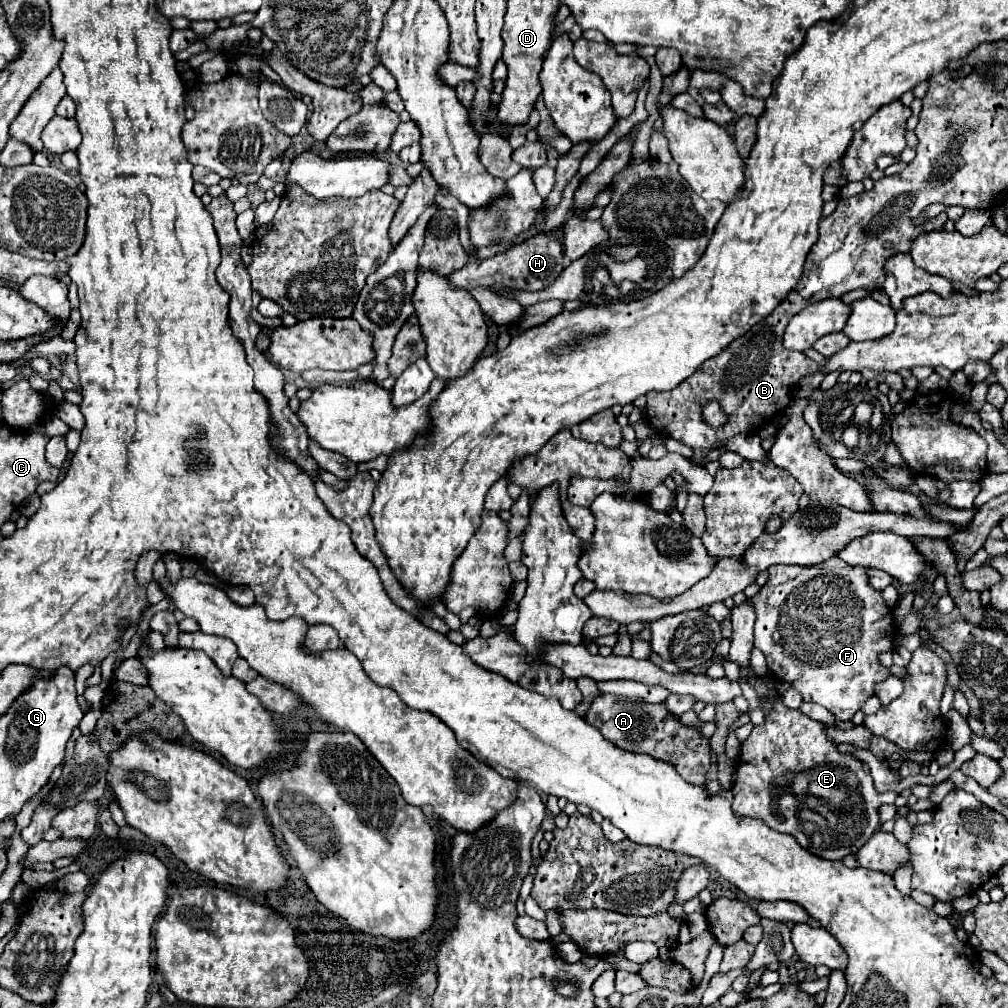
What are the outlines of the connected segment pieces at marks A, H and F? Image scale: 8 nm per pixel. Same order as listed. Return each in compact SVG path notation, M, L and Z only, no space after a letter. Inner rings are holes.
M606 693L594 699L586 717L590 725L598 727L604 737L620 749L632 753L648 753L660 761L672 763L686 781L706 781L706 771L710 767L710 741L702 739L694 727L680 725L678 719L666 711L664 703L650 705L644 701Z
M540 233L490 259L466 263L464 269L458 269L456 273L452 273L448 277L448 281L452 287L466 289L466 291L470 291L474 287L492 287L492 285L504 285L504 287L522 289L522 291L538 291L538 289L548 287L562 269L564 269L564 261L562 261L560 241L554 235Z
M838 557L810 567L774 565L768 571L768 583L758 595L752 597L756 607L754 647L766 655L768 671L774 679L800 691L804 701L826 707L838 721L852 719L854 713L862 709L866 699L874 695L874 685L892 675L890 669L880 665L878 659L880 653L894 649L898 635L898 625L890 607L884 603L880 591L868 585L864 567L850 567Z

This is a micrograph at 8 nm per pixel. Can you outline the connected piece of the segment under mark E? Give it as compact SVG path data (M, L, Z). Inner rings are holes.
M778 695L766 723L742 741L738 765L732 787L734 813L762 819L768 827L792 835L806 851L832 861L862 849L878 825L878 807L896 799L896 793L878 793L858 759L838 753L818 721L784 707Z

